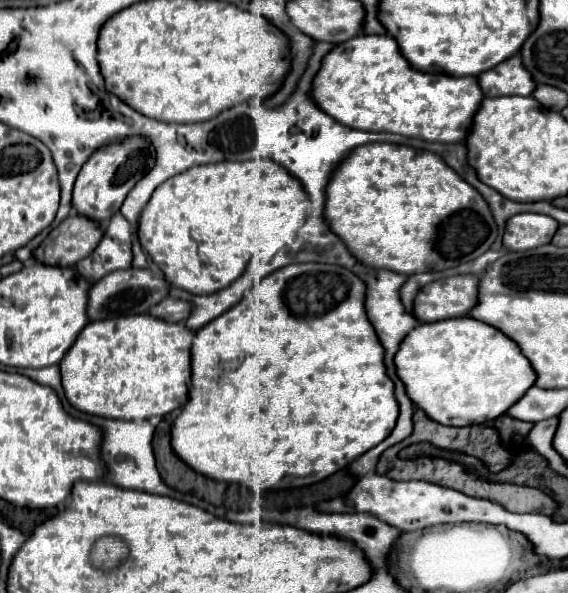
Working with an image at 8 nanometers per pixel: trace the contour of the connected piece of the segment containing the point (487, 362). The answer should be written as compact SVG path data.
M471 317L419 323L399 345L399 351L395 355L395 367L399 379L405 385L407 397L417 407L421 407L429 419L451 427L465 427L497 419L513 403L517 403L535 383L535 371L531 369L531 363L521 353L517 343L503 335L499 329Z

